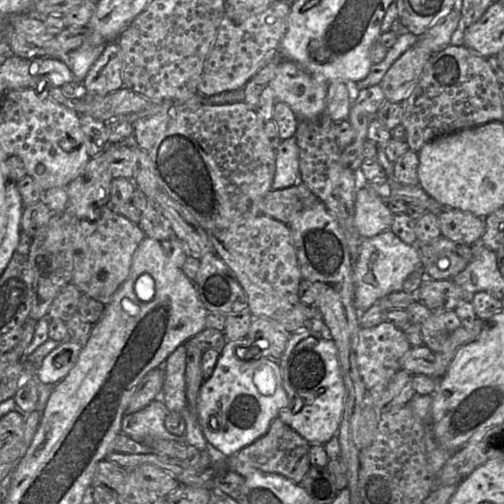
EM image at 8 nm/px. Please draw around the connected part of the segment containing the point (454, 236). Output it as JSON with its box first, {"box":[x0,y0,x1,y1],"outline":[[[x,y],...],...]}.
{"box":[438,209,485,246],"outline":[[[444,209],[438,215],[438,221],[442,237],[468,246],[481,243],[485,231],[483,218],[457,209]]]}

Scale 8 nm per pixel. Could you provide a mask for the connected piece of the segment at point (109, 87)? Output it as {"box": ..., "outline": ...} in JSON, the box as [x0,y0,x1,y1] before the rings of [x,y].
{"box":[82,42,123,96],"outline":[[[117,42],[106,44],[82,83],[86,94],[104,96],[123,87],[123,58]]]}

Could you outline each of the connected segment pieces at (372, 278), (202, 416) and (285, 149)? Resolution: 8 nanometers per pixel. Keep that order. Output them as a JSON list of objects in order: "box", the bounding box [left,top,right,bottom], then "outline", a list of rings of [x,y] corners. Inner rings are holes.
[{"box":[353,229,422,313],"outline":[[[390,229],[364,238],[353,262],[355,308],[359,313],[365,312],[382,297],[402,291],[406,278],[419,268],[422,268],[422,260],[417,246],[404,243]]]},{"box":[197,335,289,457],"outline":[[[248,335],[237,340],[227,340],[212,375],[203,382],[198,395],[197,417],[202,433],[207,442],[226,457],[232,456],[262,437],[272,421],[289,403],[279,361],[254,352],[253,341],[254,338]],[[238,347],[247,348],[255,357],[248,360],[238,359]],[[211,416],[218,420],[218,430],[209,428]]]},{"box":[271,135,299,190],"outline":[[[295,135],[281,140],[275,150],[275,173],[271,190],[285,189],[299,181],[299,149]]]}]

